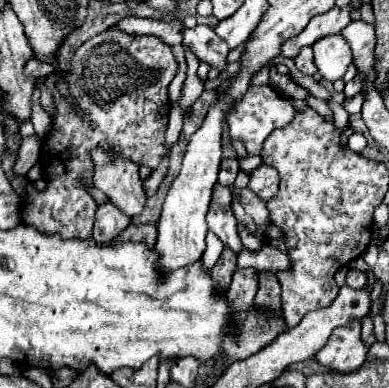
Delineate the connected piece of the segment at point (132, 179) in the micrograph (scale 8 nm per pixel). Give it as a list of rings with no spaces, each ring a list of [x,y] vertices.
[[[93,148],[91,160],[95,164],[93,186],[107,194],[107,198],[115,202],[119,210],[135,218],[147,200],[143,180],[139,178],[139,166],[125,156],[111,154],[103,148]]]

